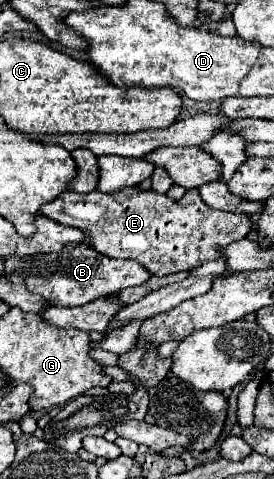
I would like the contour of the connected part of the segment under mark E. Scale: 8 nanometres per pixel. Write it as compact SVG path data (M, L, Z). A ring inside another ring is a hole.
M124 188L114 196L66 190L50 204L44 204L40 214L64 226L82 230L88 236L88 244L100 254L136 260L154 276L192 270L208 260L216 260L216 246L242 240L250 232L250 218L246 214L214 210L202 202L198 190L188 190L178 202L172 202L166 194L156 194L152 190L142 192L138 188Z

